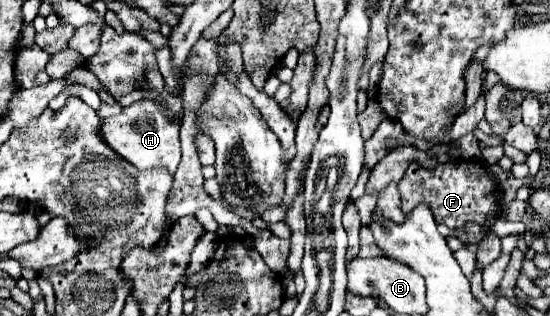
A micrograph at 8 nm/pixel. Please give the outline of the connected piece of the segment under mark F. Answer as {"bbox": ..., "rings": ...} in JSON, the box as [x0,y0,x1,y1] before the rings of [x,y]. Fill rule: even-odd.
{"bbox":[398,160,498,228],"rings":[[[460,160],[456,164],[438,164],[438,168],[434,170],[424,170],[418,164],[412,164],[398,182],[398,188],[404,212],[410,212],[416,204],[426,202],[432,208],[434,220],[438,224],[446,224],[448,228],[460,228],[466,222],[490,226],[498,212],[496,182],[490,178],[486,168],[474,160]]]}

